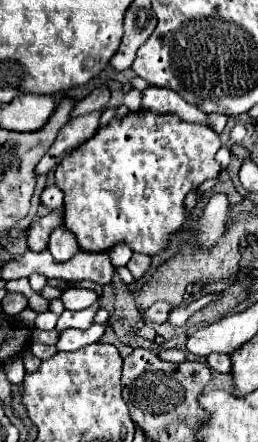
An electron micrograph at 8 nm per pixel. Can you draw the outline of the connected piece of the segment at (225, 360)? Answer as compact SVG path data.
M213 353L211 355L211 368L219 373L228 374L230 372L230 358L228 354Z

